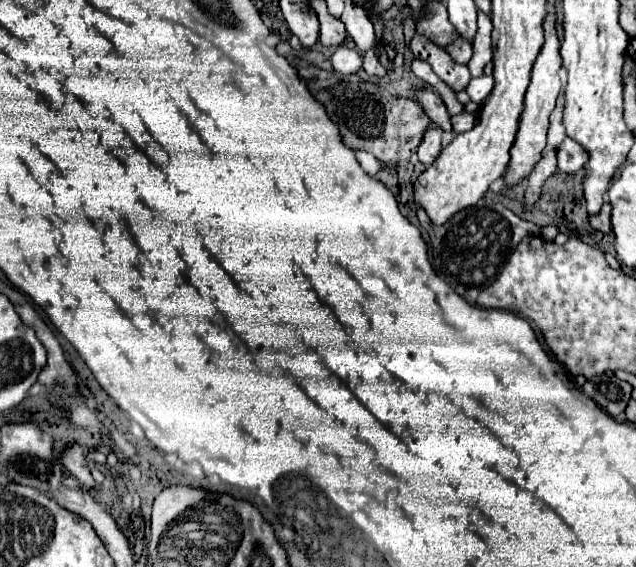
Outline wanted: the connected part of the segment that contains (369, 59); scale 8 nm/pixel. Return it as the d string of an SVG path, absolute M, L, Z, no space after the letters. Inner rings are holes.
M367 51L367 53L363 55L363 69L365 69L365 73L367 73L369 77L383 79L383 77L387 75L387 73L385 73L385 69L381 67L381 63L379 63L377 55L375 55L373 51Z

